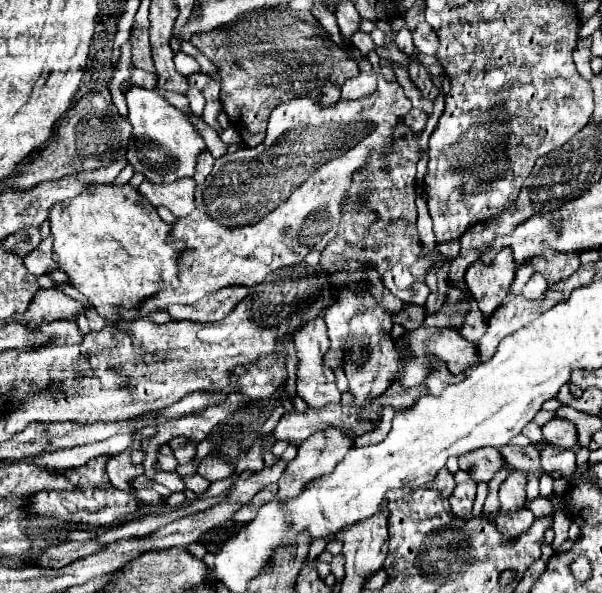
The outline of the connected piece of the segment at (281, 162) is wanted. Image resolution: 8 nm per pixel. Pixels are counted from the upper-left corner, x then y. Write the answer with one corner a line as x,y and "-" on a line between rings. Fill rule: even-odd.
379,75
379,87
373,95
355,101
341,99
335,107
319,107
309,97
281,103
269,117
263,143
255,149
247,147
219,157
213,165
213,173
195,191
195,211
171,225
175,237
191,243
179,260
181,287
169,287
161,291
157,297
145,301
141,309
121,309
121,317
135,321
153,311
165,309
167,305
195,303
201,297
229,285
253,287
271,271
301,263
309,251
323,251
325,245
337,235
343,215
341,207
347,199
353,173
365,169
373,151
379,155
387,155
391,151
393,131
403,121
403,115
409,113
409,109
411,101
405,97
401,85
387,81
383,75

